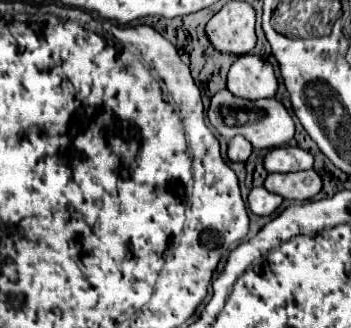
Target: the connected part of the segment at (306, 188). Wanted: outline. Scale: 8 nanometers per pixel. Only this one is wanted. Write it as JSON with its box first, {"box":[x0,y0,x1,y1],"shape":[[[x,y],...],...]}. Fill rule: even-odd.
{"box":[265,170,323,200],"shape":[[[305,170],[289,174],[269,174],[265,188],[287,200],[309,200],[321,192],[323,182],[315,170]]]}

